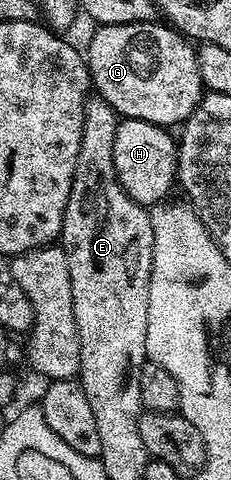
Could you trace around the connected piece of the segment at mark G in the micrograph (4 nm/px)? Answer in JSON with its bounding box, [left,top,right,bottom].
[84,22,203,128]

